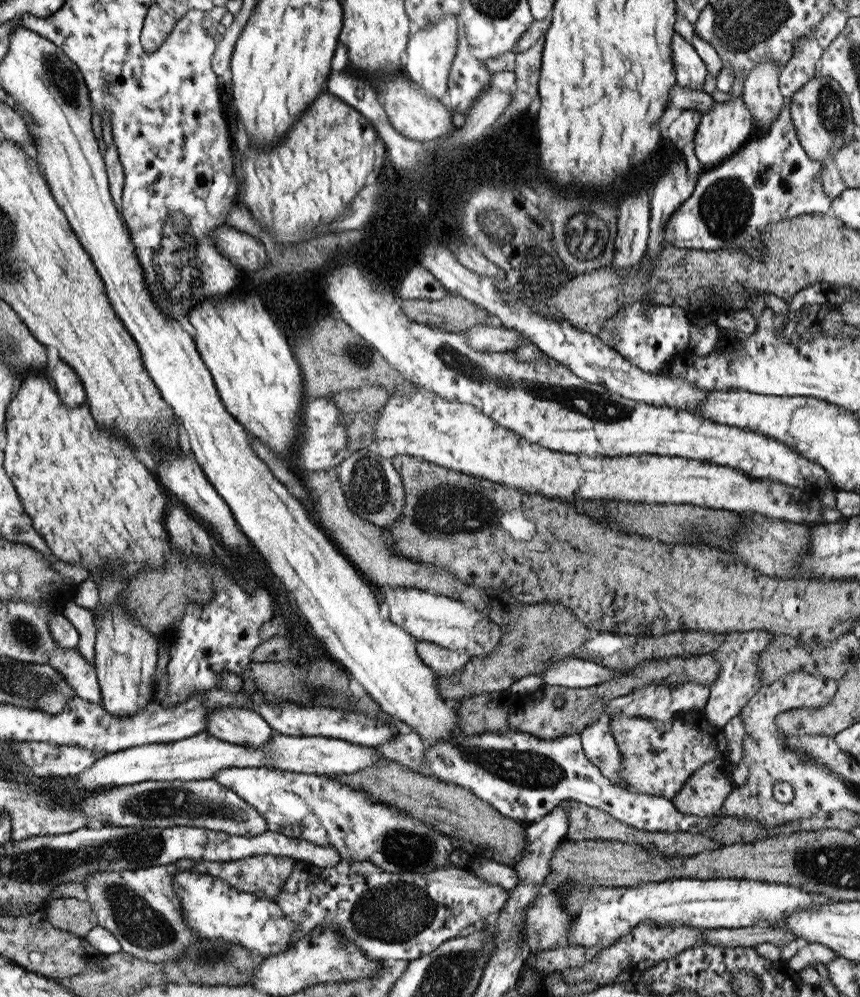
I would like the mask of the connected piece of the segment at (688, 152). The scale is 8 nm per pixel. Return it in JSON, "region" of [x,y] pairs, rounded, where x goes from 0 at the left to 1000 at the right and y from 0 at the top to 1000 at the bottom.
{"region":[[[813,110],[793,111],[777,128],[777,142],[802,162],[807,160],[807,137],[816,115]]]}

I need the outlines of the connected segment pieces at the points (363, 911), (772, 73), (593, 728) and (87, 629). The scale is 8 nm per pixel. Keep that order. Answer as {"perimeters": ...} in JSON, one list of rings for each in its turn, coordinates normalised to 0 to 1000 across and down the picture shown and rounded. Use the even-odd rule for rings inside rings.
{"perimeters":[[[[409,860],[381,871],[367,871],[362,866],[349,865],[340,874],[337,882],[328,888],[326,896],[319,901],[330,919],[342,926],[343,945],[367,931],[393,934],[401,942],[412,946],[429,962],[443,964],[480,964],[501,956],[519,943],[530,940],[533,935],[553,928],[563,922],[576,922],[586,912],[592,895],[567,887],[549,873],[530,871],[527,868],[509,871],[500,876],[465,877],[449,875],[429,864],[412,864]]],[[[892,60],[878,66],[864,84],[864,103],[872,111],[878,128],[895,127],[910,109],[910,96],[906,89],[909,66]]],[[[701,719],[683,728],[676,734],[676,745],[679,756],[700,778],[712,786],[726,788],[727,784],[720,774],[727,768],[727,762],[709,734],[706,720]]],[[[86,604],[78,605],[69,612],[85,627],[95,638],[95,645],[88,652],[106,664],[109,669],[110,640],[113,639],[113,629],[108,614],[105,611],[95,610]]]]}

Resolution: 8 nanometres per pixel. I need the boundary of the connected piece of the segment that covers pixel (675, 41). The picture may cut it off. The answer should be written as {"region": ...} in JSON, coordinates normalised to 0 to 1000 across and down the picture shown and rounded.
{"region":[[[786,32],[780,42],[787,85],[816,91],[823,72],[810,50]]]}

